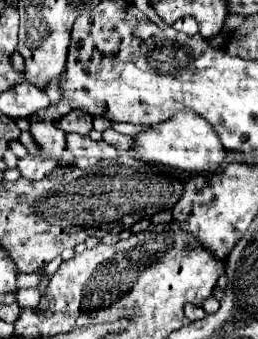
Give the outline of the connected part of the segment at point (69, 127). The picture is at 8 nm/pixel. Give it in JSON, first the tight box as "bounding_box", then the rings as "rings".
{"bounding_box":[59,109,93,137],"rings":[[[73,109],[69,115],[65,115],[61,121],[59,121],[59,127],[65,131],[65,133],[79,133],[83,137],[87,137],[93,129],[93,119],[89,115],[85,115],[83,111],[79,109]]]}

